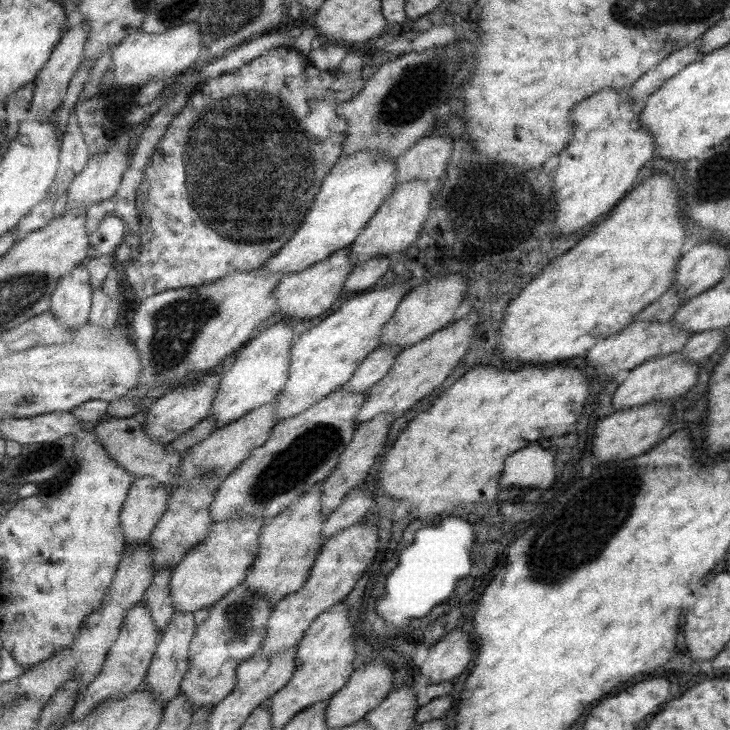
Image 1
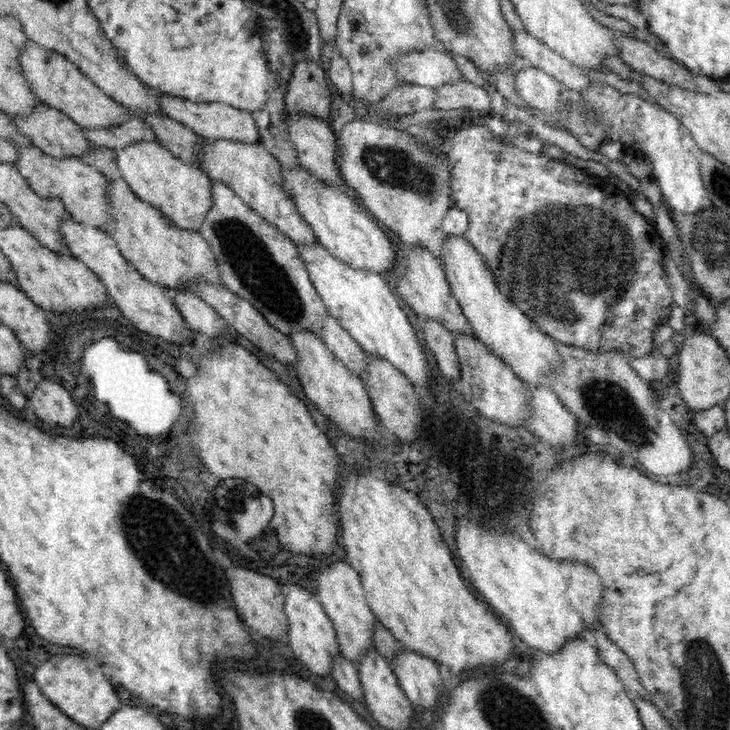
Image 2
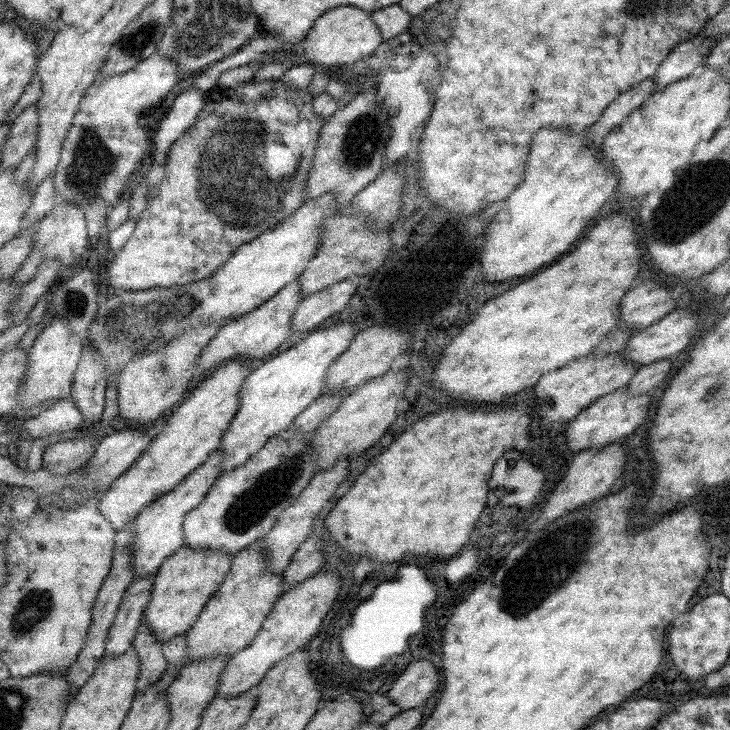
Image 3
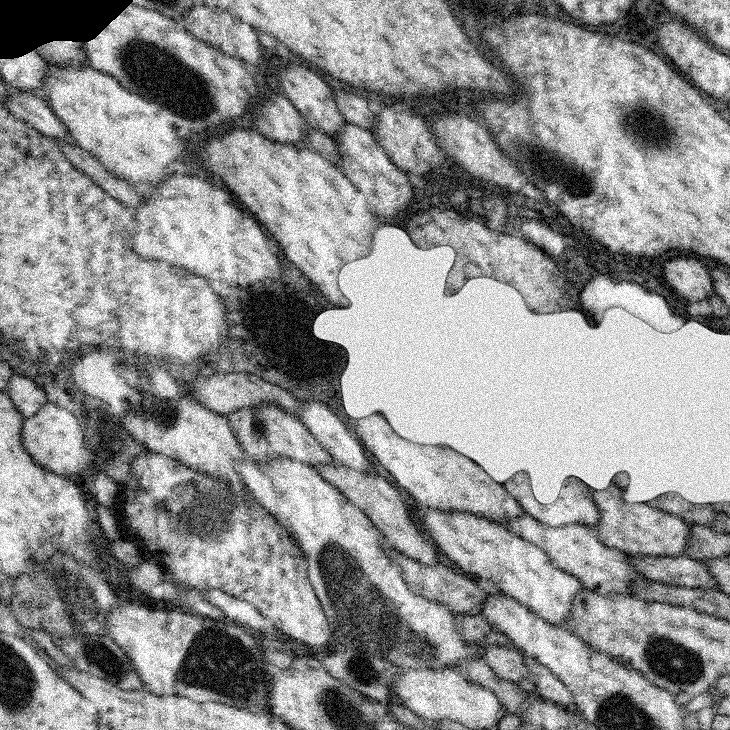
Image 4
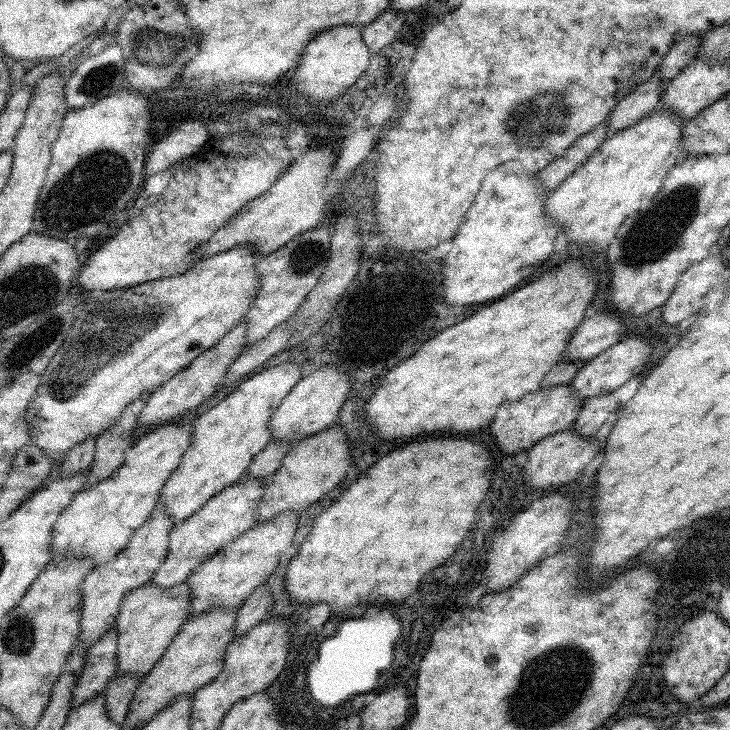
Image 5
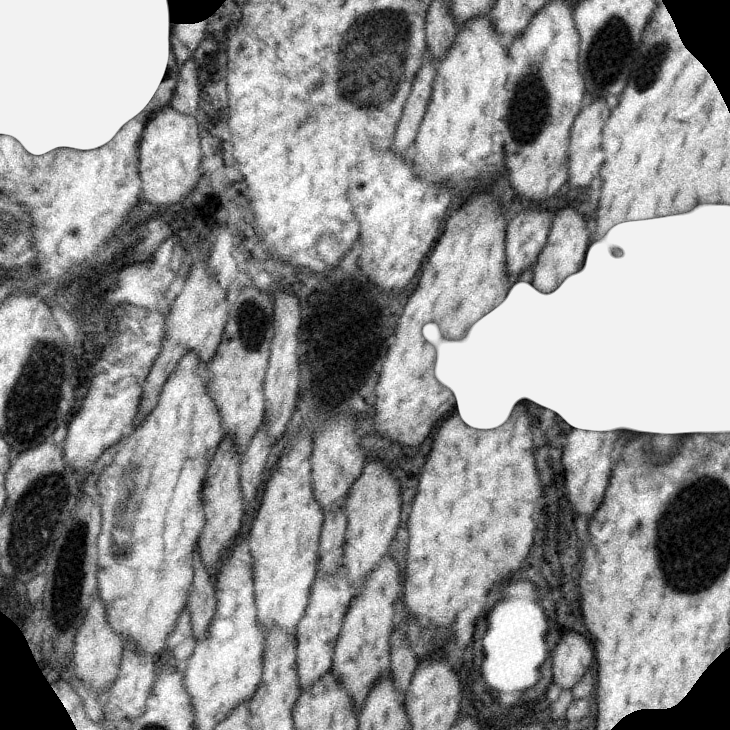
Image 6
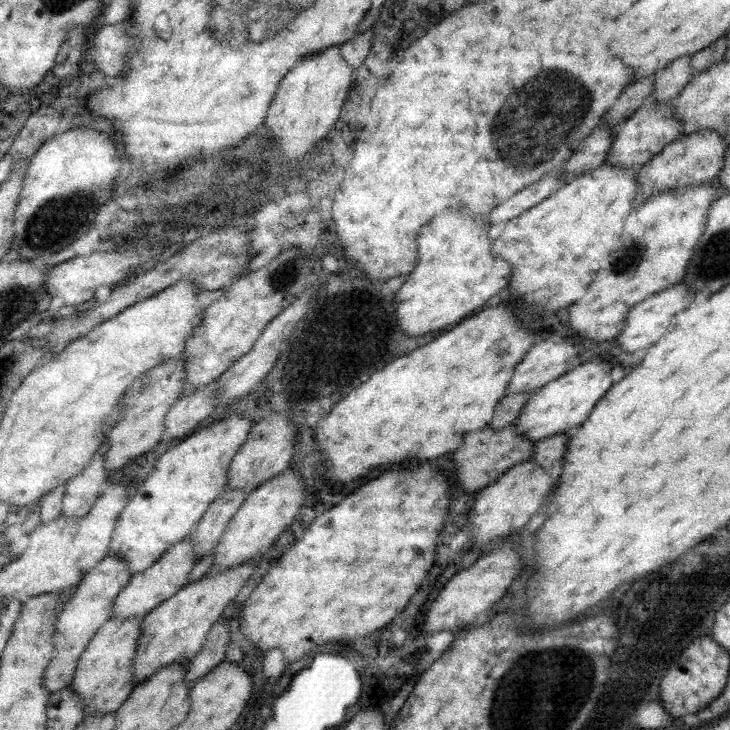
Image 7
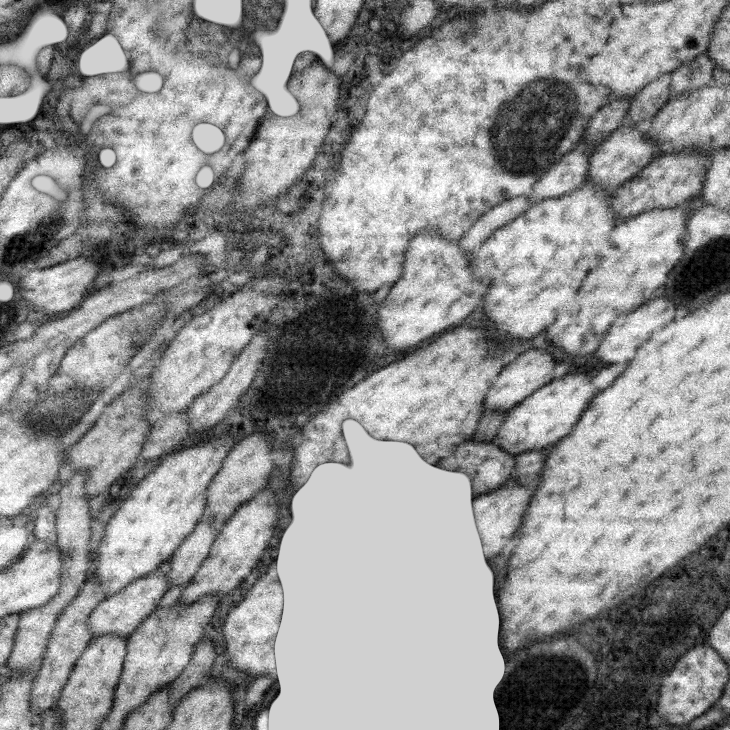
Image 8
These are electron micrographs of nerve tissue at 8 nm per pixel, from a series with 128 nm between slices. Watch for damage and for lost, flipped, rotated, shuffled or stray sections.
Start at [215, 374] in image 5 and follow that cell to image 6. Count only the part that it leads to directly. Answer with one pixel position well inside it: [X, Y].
[223, 502]

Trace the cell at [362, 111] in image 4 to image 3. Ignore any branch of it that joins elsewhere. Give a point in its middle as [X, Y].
[647, 378]

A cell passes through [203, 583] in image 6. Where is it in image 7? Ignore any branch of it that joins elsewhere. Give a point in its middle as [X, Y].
[80, 493]

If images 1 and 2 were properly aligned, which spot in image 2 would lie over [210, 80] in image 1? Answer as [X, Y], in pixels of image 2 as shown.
[661, 233]

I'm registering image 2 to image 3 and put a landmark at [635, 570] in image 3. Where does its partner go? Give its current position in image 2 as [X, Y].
[140, 618]

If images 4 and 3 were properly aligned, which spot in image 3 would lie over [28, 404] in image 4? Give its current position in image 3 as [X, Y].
[379, 26]

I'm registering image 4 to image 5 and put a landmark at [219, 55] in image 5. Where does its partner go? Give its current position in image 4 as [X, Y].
[81, 557]

